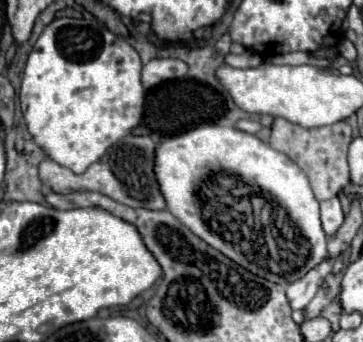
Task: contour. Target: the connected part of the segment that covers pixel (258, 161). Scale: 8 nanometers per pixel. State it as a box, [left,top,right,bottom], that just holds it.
[156,125,328,285]

